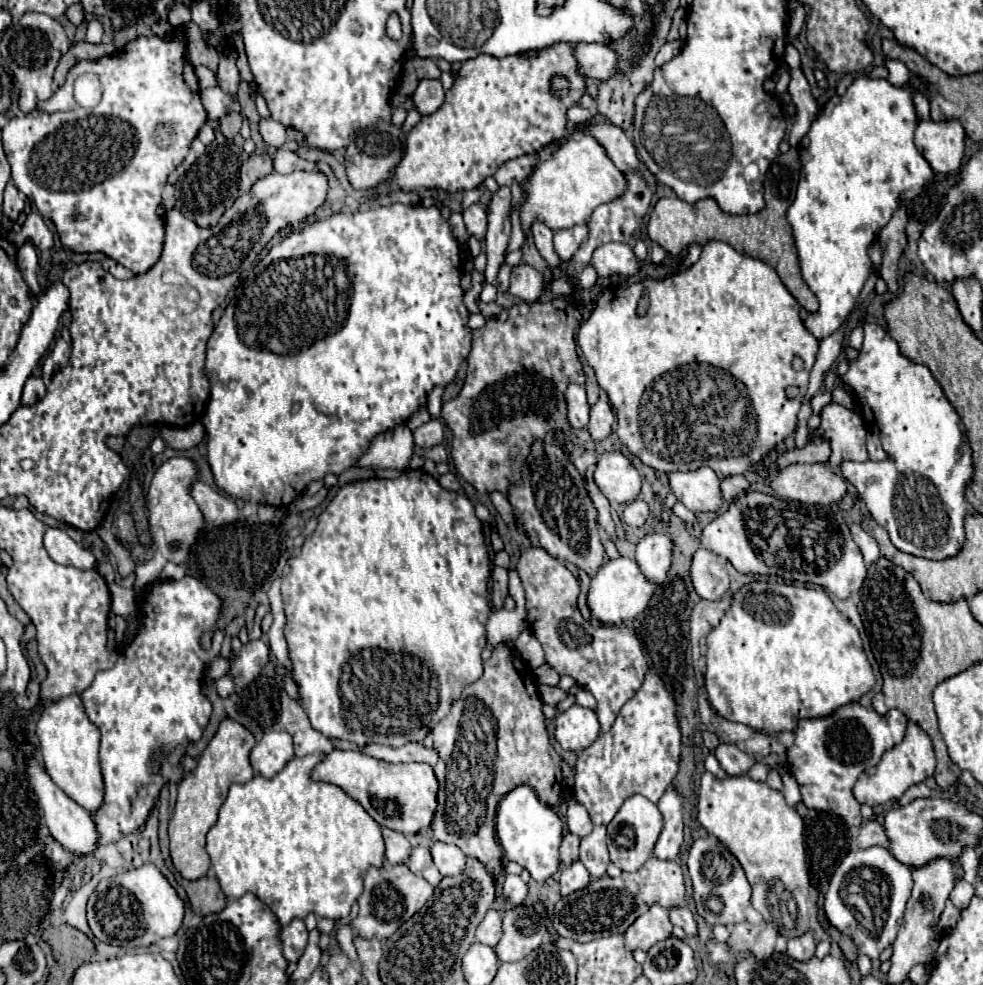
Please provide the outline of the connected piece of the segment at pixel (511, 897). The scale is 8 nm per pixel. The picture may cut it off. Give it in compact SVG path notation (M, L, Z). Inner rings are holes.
M506 875L504 881L504 897L512 903L512 905L522 905L526 899L526 883L518 877L518 875Z

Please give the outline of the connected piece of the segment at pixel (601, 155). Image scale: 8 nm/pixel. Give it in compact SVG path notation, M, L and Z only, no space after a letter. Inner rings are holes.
M575 132L571 135L578 135L578 139L570 137L564 145L560 145L560 149L554 151L552 159L540 161L538 167L534 169L534 173L530 175L530 179L524 185L526 201L520 209L520 219L522 219L522 229L524 231L530 229L532 221L536 217L542 219L550 229L566 229L566 227L586 223L588 215L592 215L592 211L600 203L610 203L612 199L616 199L616 195L624 195L624 173L618 171L616 165L608 159L604 147L600 147L600 143L596 143L596 139L592 135L584 135L581 132Z

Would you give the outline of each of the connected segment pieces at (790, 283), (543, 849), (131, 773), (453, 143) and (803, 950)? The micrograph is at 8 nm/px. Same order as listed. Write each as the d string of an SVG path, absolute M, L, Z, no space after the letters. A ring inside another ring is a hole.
M790 147L788 153L778 155L772 161L772 165L766 173L766 181L764 181L766 207L752 217L726 215L718 209L714 199L702 199L694 205L684 203L680 199L660 199L648 221L648 237L652 241L656 241L660 247L664 247L670 255L678 255L680 251L684 251L686 247L690 247L694 243L706 245L708 241L724 241L724 243L732 245L736 251L740 251L744 255L752 255L754 259L760 259L760 261L768 263L772 269L776 269L776 273L780 275L780 279L788 287L788 291L794 295L794 299L808 313L816 313L818 299L800 275L800 263L798 263L798 251L794 245L792 227L786 221L786 211L792 205L792 199L796 195L798 173L800 173L798 149Z
M520 785L500 801L496 815L496 837L506 857L524 867L534 881L546 881L558 871L564 823L552 807L536 797L532 787Z
M186 575L180 581L154 581L140 599L140 609L144 613L142 625L134 641L118 657L116 665L108 671L100 671L92 685L80 695L88 719L100 729L100 765L104 775L104 805L92 815L96 829L100 833L100 845L112 843L138 831L154 807L160 793L142 793L146 785L154 785L160 791L166 783L178 783L184 777L182 757L192 741L198 741L208 725L212 703L202 695L200 679L204 675L206 663L220 655L220 645L224 633L216 627L220 617L222 599L210 591L200 579ZM212 631L210 645L202 645L202 637Z
M556 43L546 49L532 53L530 57L492 57L478 55L468 59L454 77L454 85L446 91L446 99L440 109L432 115L424 115L420 123L408 133L406 153L400 165L394 171L392 183L400 185L402 191L426 189L444 189L444 191L466 191L484 183L486 177L492 177L496 169L516 157L536 153L548 143L562 139L566 135L566 111L578 105L580 97L586 93L586 79L576 67L574 47L568 43ZM562 73L570 81L570 93L562 99L554 99L548 91L550 79Z
M806 933L798 939L790 939L786 953L796 961L808 961L808 959L814 957L814 949L816 949L816 943L814 943L812 935Z

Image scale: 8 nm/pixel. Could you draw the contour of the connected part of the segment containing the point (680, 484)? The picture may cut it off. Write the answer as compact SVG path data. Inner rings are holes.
M700 467L688 473L670 473L670 489L676 499L692 513L716 513L724 499L720 479L710 467Z

